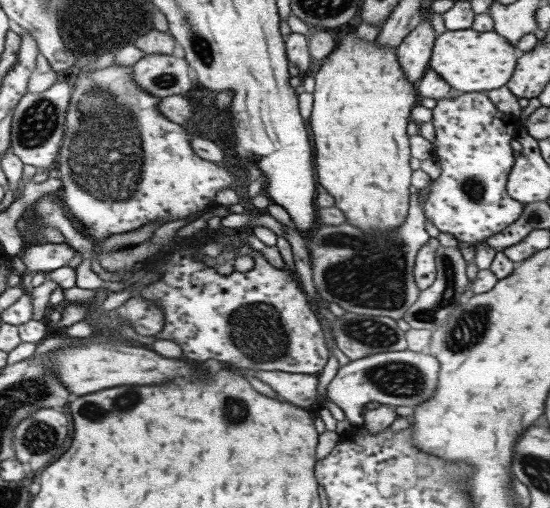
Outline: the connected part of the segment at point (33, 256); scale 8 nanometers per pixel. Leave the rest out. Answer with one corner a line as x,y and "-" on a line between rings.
40,242
40,244
24,244
19,256
26,266
27,272
49,271
66,266
68,261
74,256
73,247
62,244
50,244

